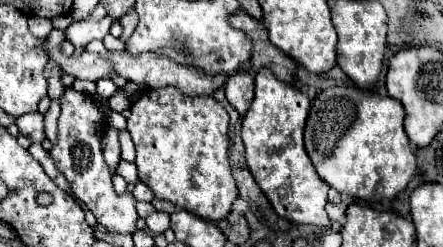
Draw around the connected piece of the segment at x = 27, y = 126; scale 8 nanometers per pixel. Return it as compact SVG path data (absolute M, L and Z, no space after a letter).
M38 111L18 117L16 119L16 125L20 127L20 133L26 135L28 139L32 139L34 143L42 143L46 139L46 133L44 133L44 117Z

